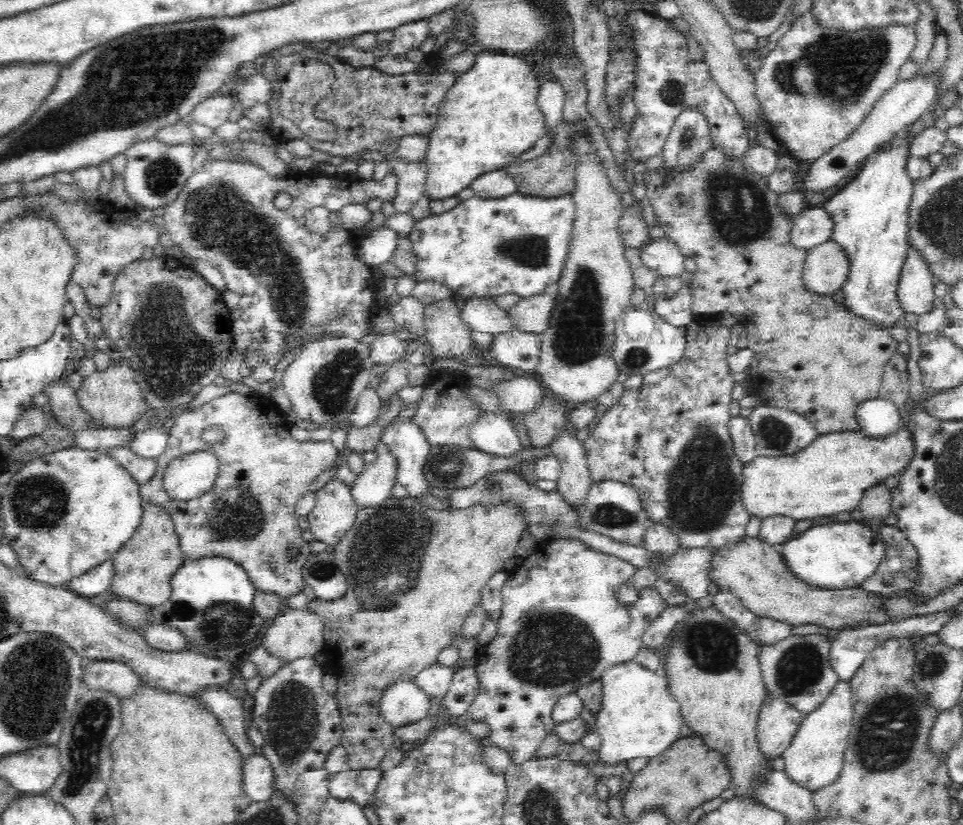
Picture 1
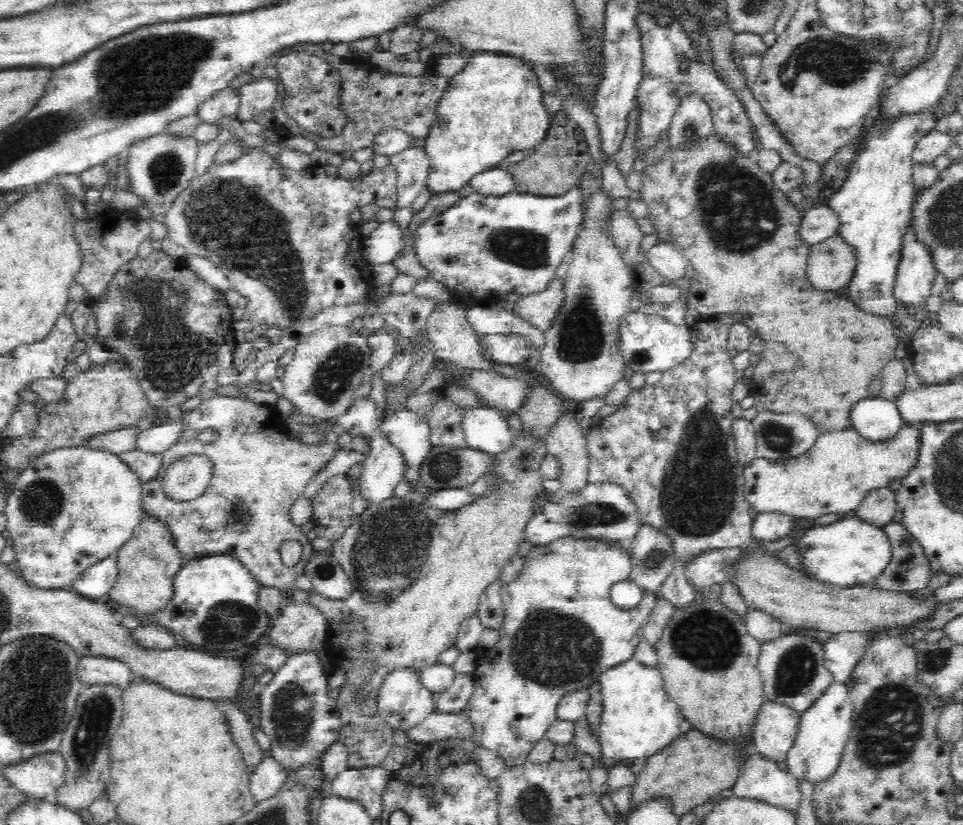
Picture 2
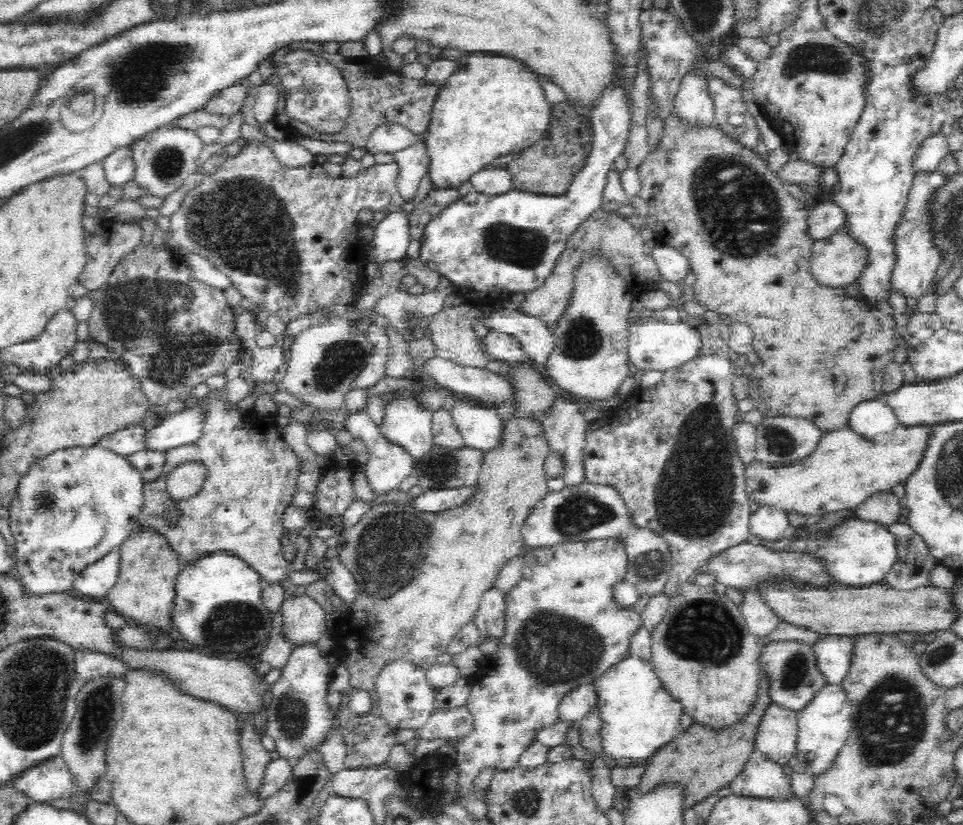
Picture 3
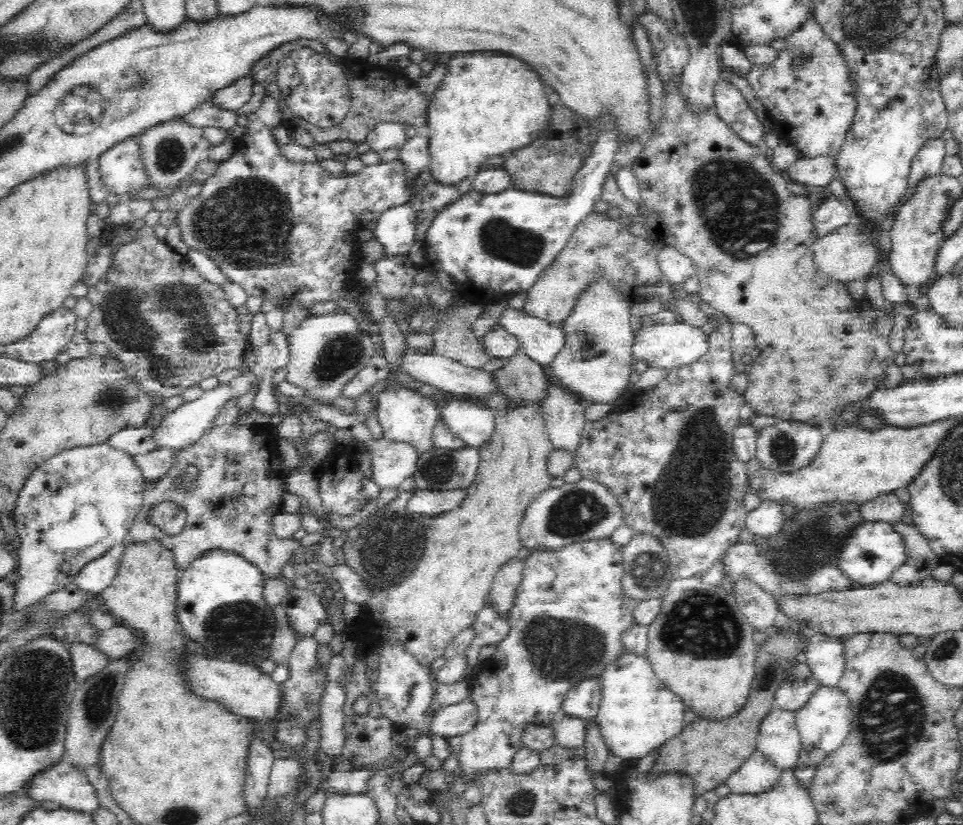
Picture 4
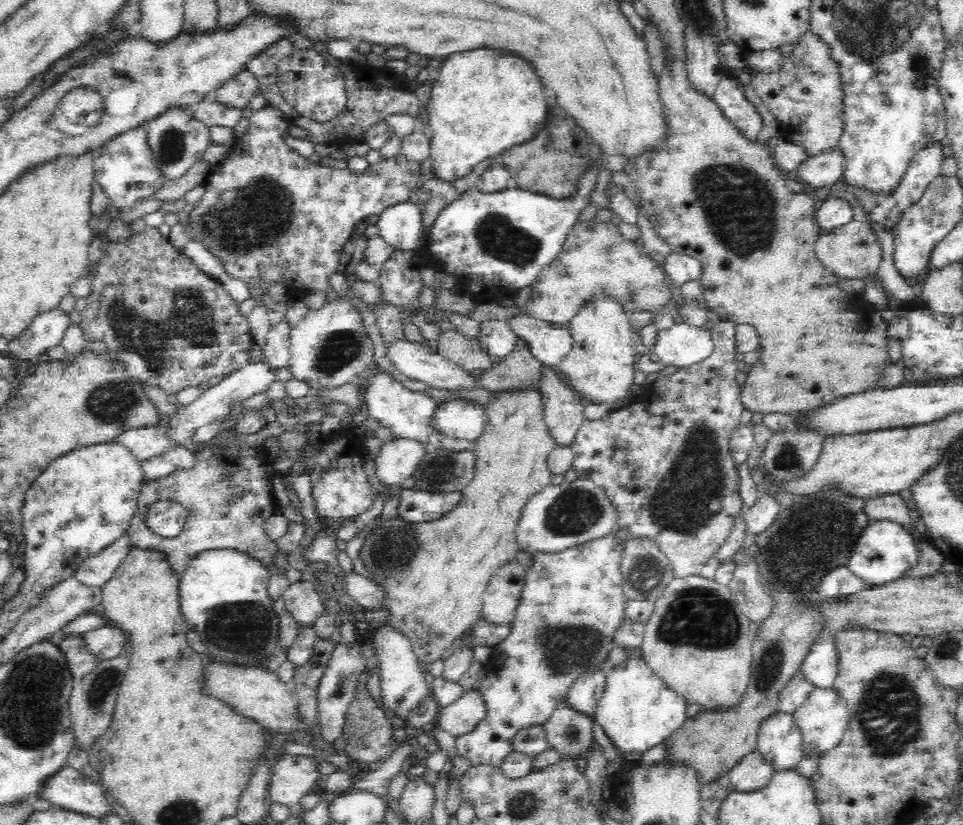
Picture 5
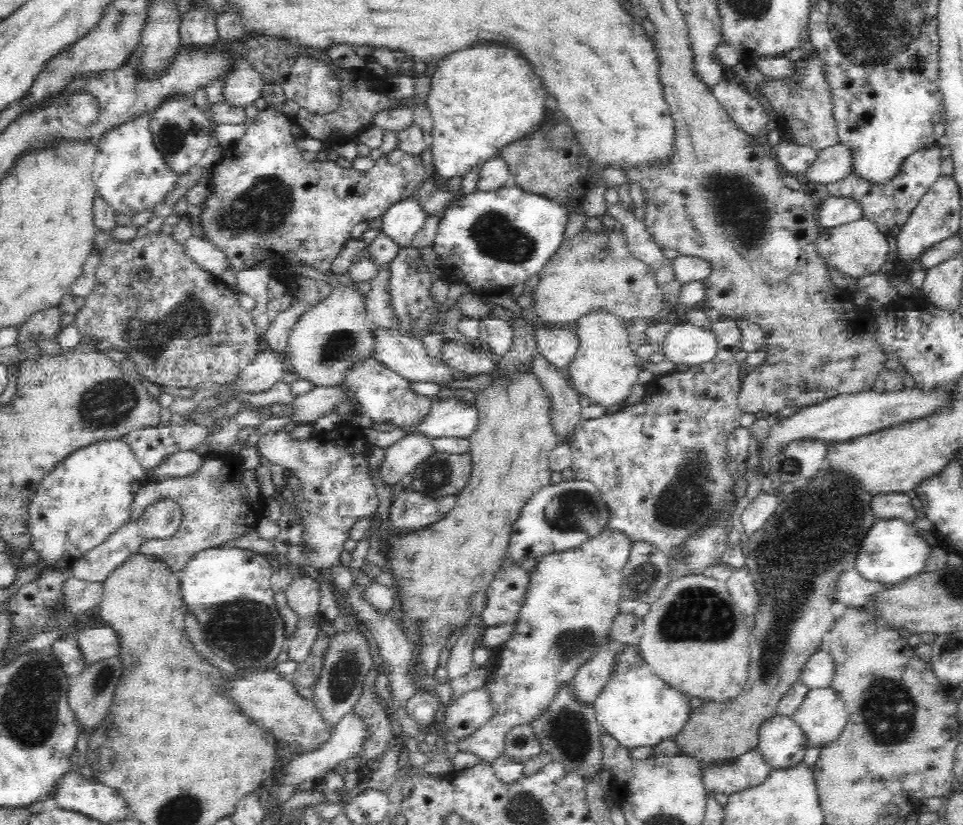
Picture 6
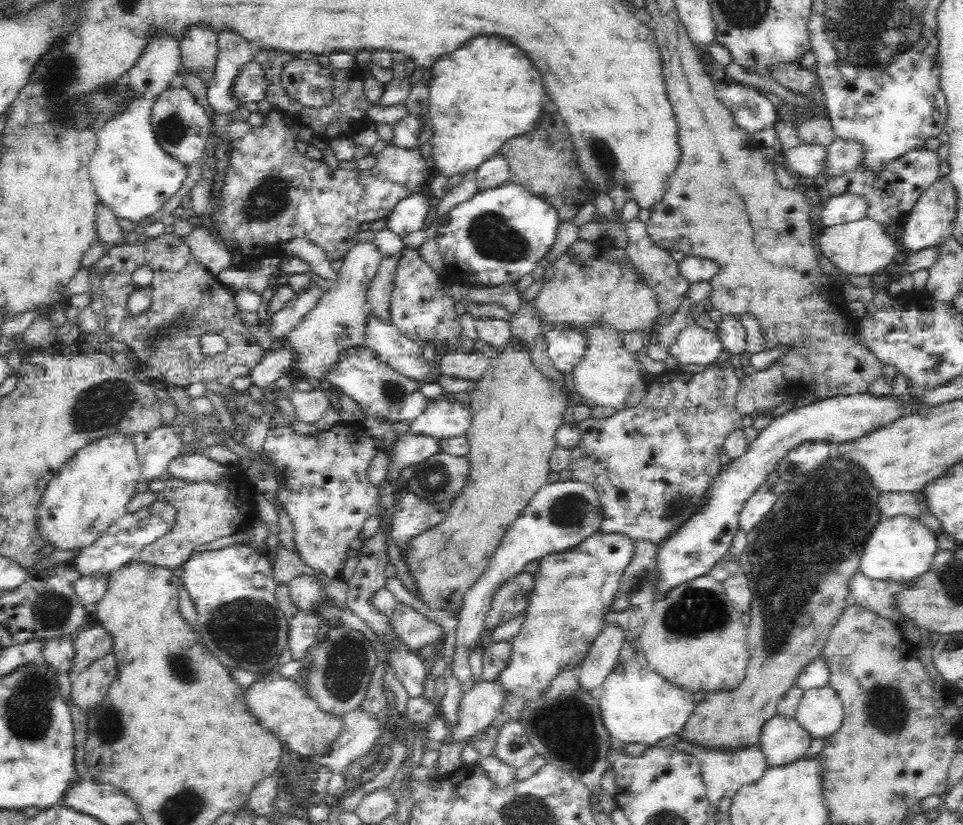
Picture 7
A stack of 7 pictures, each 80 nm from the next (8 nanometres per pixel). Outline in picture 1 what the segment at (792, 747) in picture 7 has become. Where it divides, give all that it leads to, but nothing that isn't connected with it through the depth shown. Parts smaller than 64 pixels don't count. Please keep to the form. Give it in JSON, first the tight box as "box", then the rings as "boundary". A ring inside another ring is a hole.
{"box":[757,700,804,762],"boundary":[[[767,700],[757,722],[758,746],[765,760],[771,762],[783,756],[804,716],[786,701]]]}

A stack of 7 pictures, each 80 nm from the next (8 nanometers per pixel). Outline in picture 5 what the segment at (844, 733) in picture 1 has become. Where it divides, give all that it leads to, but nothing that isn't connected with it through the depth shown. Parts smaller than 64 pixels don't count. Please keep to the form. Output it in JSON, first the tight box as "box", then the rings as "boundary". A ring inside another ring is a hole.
{"box":[793,687,849,756],"boundary":[[[834,687],[813,688],[806,701],[793,713],[794,721],[802,733],[805,756],[820,756],[824,751],[834,748],[847,729],[849,717],[848,704]]]}

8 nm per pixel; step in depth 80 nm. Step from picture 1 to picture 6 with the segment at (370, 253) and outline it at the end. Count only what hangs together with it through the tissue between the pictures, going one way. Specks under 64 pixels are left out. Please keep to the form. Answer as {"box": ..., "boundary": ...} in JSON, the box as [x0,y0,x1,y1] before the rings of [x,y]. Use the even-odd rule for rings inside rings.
{"box":[382,196,428,248],"boundary":[[[415,196],[400,200],[382,215],[382,230],[399,248],[411,247],[414,236],[421,231],[428,213]]]}

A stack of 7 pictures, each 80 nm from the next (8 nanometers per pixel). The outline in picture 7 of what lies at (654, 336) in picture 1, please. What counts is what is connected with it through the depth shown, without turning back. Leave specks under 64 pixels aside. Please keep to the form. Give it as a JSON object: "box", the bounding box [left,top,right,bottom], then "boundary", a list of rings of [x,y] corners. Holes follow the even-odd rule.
{"box":[668,324,724,365],"boundary":[[[696,324],[684,328],[668,350],[668,354],[674,357],[679,365],[710,365],[724,352],[724,344],[720,341],[718,333]]]}

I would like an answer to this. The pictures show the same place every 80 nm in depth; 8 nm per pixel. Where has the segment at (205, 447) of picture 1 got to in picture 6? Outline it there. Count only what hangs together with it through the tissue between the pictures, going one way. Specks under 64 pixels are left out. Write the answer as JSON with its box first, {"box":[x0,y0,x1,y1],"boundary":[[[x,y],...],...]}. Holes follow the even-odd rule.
{"box":[130,452,264,571],"boundary":[[[211,452],[205,456],[204,466],[192,476],[167,478],[143,485],[130,504],[132,519],[139,517],[147,506],[164,499],[173,500],[180,507],[180,524],[172,536],[144,542],[139,554],[163,562],[173,571],[182,570],[197,552],[220,546],[254,530],[264,512],[264,497],[256,481],[256,469],[244,469],[240,458],[229,453]]]}

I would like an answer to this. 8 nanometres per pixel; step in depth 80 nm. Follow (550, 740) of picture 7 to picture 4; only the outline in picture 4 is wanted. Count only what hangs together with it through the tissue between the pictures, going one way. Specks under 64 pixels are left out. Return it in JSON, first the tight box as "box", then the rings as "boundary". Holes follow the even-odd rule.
{"box":[550,712,587,748],"boundary":[[[561,712],[550,724],[553,730],[553,742],[562,748],[582,748],[586,744],[587,722],[583,718],[573,718],[570,714]]]}

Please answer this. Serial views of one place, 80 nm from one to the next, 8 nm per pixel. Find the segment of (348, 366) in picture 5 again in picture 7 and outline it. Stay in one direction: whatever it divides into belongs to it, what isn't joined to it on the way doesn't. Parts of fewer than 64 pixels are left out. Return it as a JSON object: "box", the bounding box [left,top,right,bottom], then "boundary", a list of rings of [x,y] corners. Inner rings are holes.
{"box":[286,242,383,378],"boundary":[[[358,242],[343,256],[336,278],[329,281],[329,290],[320,298],[316,308],[286,336],[286,344],[300,353],[294,373],[318,378],[336,362],[339,352],[363,345],[367,290],[383,258],[380,248],[372,242]]]}

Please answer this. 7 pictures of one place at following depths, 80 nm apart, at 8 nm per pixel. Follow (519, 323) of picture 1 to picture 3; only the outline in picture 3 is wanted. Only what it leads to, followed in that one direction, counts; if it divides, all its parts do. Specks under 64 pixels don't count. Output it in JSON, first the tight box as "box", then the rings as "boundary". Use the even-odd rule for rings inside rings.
{"box":[515,209,663,327],"boundary":[[[602,209],[596,210],[570,236],[566,248],[556,259],[555,267],[544,282],[532,289],[532,292],[525,296],[524,301],[515,307],[523,314],[536,317],[549,327],[554,327],[571,304],[576,284],[576,270],[588,260],[604,262],[605,266],[611,268],[624,281],[627,290],[634,296],[660,291],[663,276],[652,252],[653,248],[646,247],[641,232],[626,222],[621,214],[604,212]]]}

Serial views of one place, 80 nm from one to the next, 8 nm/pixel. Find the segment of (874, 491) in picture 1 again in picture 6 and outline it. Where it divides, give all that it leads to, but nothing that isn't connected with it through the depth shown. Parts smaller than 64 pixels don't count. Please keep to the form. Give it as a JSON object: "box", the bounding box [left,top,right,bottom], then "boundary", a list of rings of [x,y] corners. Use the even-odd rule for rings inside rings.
{"box":[872,493,918,524],"boundary":[[[880,493],[874,496],[876,498],[872,500],[872,510],[876,512],[876,518],[888,520],[900,517],[912,524],[916,520],[918,514],[906,493]]]}

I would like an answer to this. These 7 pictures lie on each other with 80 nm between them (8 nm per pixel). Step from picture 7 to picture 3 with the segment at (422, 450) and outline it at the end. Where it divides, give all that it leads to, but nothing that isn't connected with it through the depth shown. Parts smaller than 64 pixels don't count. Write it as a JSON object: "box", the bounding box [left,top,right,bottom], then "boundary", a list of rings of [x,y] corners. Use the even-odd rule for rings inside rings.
{"box":[344,409,415,496],"boundary":[[[362,409],[356,413],[349,414],[344,422],[344,428],[352,434],[355,439],[360,439],[365,442],[369,453],[369,460],[365,466],[365,474],[370,484],[370,488],[376,496],[388,494],[394,488],[400,486],[400,482],[406,480],[410,474],[415,472],[414,458],[405,450],[403,446],[391,443],[380,431],[376,428],[367,413]]]}

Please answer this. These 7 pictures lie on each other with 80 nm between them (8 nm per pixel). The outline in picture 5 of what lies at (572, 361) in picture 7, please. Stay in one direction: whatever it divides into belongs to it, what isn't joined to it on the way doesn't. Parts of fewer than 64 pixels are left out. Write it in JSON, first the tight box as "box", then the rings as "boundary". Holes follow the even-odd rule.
{"box":[507,311,574,366],"boundary":[[[524,311],[507,322],[517,337],[528,341],[534,357],[545,365],[558,366],[574,346],[574,339],[567,326],[556,327],[552,323],[536,320]]]}

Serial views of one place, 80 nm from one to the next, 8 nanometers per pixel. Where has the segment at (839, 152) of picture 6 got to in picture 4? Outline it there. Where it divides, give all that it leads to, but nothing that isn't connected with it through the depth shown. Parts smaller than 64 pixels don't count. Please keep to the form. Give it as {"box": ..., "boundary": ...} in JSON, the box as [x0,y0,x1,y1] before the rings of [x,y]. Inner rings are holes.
{"box":[784,156,839,186],"boundary":[[[834,156],[801,157],[784,172],[784,175],[800,185],[829,186],[839,175],[837,158]]]}

